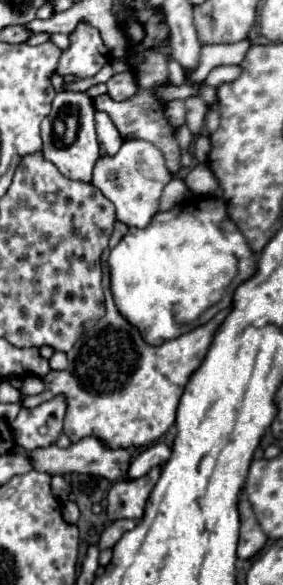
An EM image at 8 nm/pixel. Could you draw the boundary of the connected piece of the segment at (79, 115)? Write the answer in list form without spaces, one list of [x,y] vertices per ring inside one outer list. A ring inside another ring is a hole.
[[[58,92],[52,100],[52,112],[42,120],[42,142],[44,156],[50,160],[66,178],[90,182],[94,160],[98,160],[98,140],[94,132],[94,104],[84,92]]]

